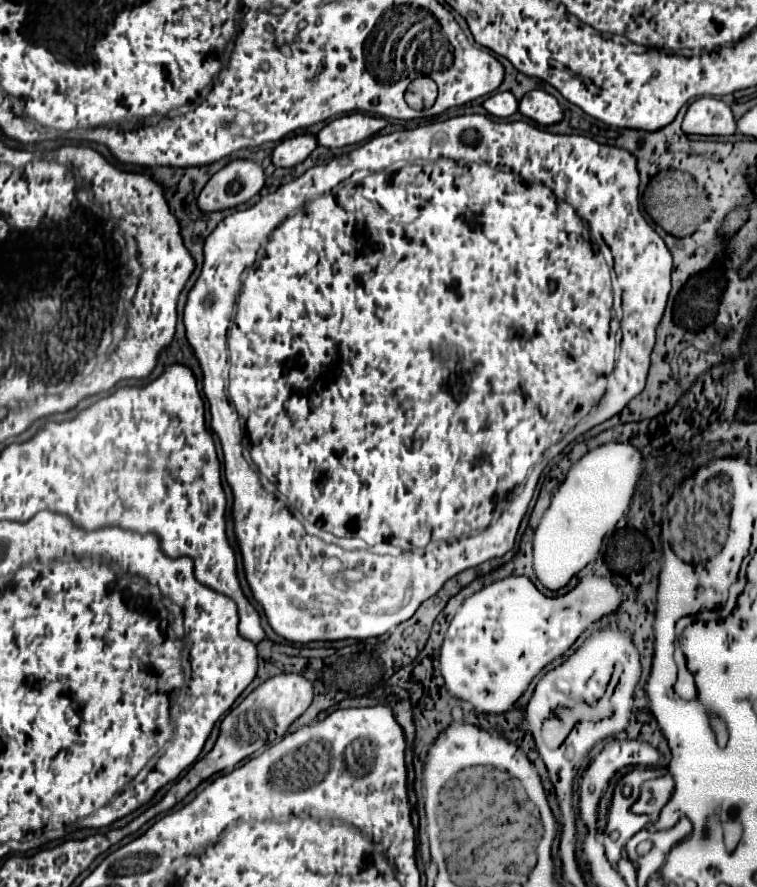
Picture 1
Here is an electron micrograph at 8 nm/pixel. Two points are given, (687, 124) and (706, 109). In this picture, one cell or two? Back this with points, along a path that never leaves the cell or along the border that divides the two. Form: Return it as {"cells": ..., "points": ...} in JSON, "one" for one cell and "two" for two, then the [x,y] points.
{"cells":"one","points":[[697,117]]}

